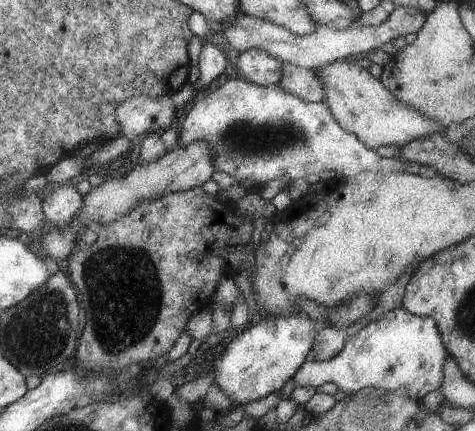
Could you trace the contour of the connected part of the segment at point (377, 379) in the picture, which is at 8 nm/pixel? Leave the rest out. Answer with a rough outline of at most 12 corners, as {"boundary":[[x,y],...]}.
{"boundary":[[391,309],[333,359],[309,357],[295,389],[345,395],[441,387],[447,349],[433,317]]}

